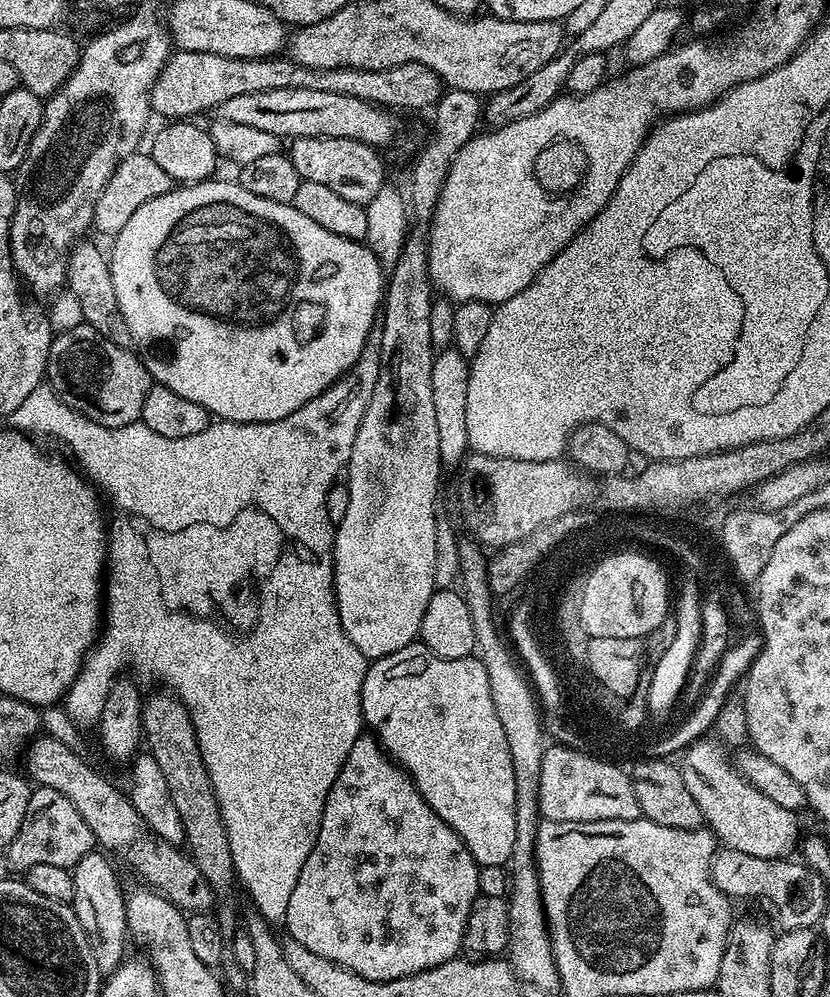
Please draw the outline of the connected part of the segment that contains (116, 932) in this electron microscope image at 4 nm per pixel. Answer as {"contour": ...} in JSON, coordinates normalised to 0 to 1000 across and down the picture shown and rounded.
{"contour":[[[112,853],[104,856],[92,870],[86,872],[89,881],[89,901],[86,909],[104,937],[108,957],[113,957],[113,969],[118,969],[120,978],[125,981],[145,972],[152,962],[149,950],[157,947],[149,908],[152,895],[151,892],[145,892],[145,883],[140,880],[134,866],[136,864],[124,854]]]}

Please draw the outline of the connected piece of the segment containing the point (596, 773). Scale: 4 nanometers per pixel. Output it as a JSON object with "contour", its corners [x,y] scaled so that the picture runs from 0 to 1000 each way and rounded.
{"contour":[[[660,748],[653,760],[653,776],[648,780],[648,808],[657,822],[667,824],[720,824],[722,822],[772,821],[771,805],[765,785],[755,773],[751,774],[736,761],[724,760],[712,754],[678,748]]]}

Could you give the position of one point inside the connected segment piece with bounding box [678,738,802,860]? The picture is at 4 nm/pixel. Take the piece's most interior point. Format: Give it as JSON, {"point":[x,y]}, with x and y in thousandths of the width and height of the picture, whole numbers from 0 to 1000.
{"point":[892,819]}

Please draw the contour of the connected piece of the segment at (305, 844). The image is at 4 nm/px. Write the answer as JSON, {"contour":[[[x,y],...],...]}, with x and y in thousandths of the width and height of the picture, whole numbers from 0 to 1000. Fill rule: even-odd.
{"contour":[[[49,383],[41,387],[36,399],[31,399],[31,403],[27,403],[27,407],[22,407],[22,411],[17,411],[12,418],[13,428],[22,433],[40,439],[59,437],[63,441],[73,441],[87,452],[86,460],[94,466],[95,472],[124,494],[128,502],[130,496],[134,517],[136,514],[140,519],[136,522],[134,519],[134,529],[130,530],[128,649],[140,655],[141,659],[149,661],[151,658],[159,665],[165,679],[180,678],[189,682],[193,688],[206,692],[212,701],[224,708],[239,740],[243,764],[251,773],[270,821],[277,857],[284,870],[284,882],[290,888],[294,886],[295,893],[310,913],[319,919],[319,924],[341,925],[345,921],[349,897],[354,897],[354,888],[364,877],[364,869],[369,869],[369,861],[373,861],[373,853],[378,853],[381,848],[381,835],[386,831],[398,788],[402,788],[402,780],[407,780],[417,758],[422,756],[422,748],[431,744],[440,729],[436,684],[446,664],[436,652],[422,644],[417,632],[412,632],[405,611],[405,587],[400,572],[402,527],[393,516],[393,495],[406,484],[408,477],[405,476],[408,473],[411,476],[419,468],[419,455],[424,452],[437,414],[435,398],[433,401],[424,397],[419,401],[418,387],[414,383],[406,383],[383,395],[383,399],[373,399],[373,403],[354,411],[354,415],[330,423],[288,425],[260,421],[252,424],[243,435],[233,435],[229,439],[195,439],[195,435],[186,435],[186,431],[171,423],[146,429],[123,427],[86,409],[75,398],[67,396],[61,385]]]}

